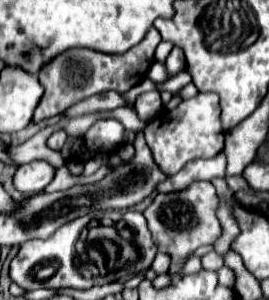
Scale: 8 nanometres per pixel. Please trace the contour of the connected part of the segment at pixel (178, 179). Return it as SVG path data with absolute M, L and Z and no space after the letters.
M221 151L213 159L201 159L201 161L189 161L179 173L167 177L157 185L159 193L171 193L171 191L181 191L193 181L209 181L213 177L225 177L227 169L227 155Z

